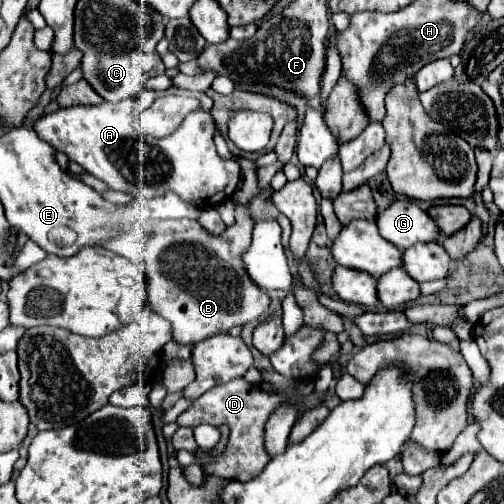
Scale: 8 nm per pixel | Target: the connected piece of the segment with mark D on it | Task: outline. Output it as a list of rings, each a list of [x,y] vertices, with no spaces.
[[[238,378],[228,384],[214,386],[212,390],[202,394],[202,398],[196,400],[186,412],[182,412],[176,422],[178,426],[190,428],[200,424],[228,426],[230,436],[220,454],[214,454],[214,448],[196,448],[192,454],[196,456],[196,464],[204,470],[204,474],[244,482],[248,478],[254,478],[268,462],[268,456],[264,454],[264,422],[268,420],[268,410],[272,410],[272,406],[276,406],[276,398],[272,398],[272,394],[246,382],[244,378]]]

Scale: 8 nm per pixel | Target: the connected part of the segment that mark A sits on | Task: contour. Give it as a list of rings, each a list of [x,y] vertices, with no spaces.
[[[172,86],[168,92],[164,92],[164,94],[194,96],[196,100],[200,100],[200,108],[190,112],[184,118],[184,122],[180,124],[180,128],[176,132],[172,132],[170,136],[152,138],[152,136],[140,136],[134,130],[134,118],[140,116],[140,112],[144,108],[148,108],[160,94],[162,92],[142,90],[138,96],[126,98],[124,102],[118,102],[118,104],[102,102],[98,106],[58,108],[56,112],[44,114],[40,120],[36,120],[34,130],[42,140],[52,142],[52,146],[58,152],[64,152],[72,162],[78,162],[86,172],[90,172],[92,176],[106,182],[112,190],[128,192],[128,194],[134,194],[136,198],[156,198],[160,194],[164,194],[164,192],[176,192],[176,194],[180,194],[180,198],[184,198],[186,202],[190,202],[192,206],[196,206],[200,210],[208,210],[208,208],[214,208],[218,202],[230,200],[232,194],[236,192],[238,184],[240,184],[240,172],[242,170],[238,168],[238,164],[222,160],[218,156],[218,152],[216,152],[216,146],[214,146],[214,122],[212,122],[212,116],[210,116],[212,98],[208,98],[204,92],[188,92],[188,90],[182,90],[182,88],[176,88],[176,86]]]

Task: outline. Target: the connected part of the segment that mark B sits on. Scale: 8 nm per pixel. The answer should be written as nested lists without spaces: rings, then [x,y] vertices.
[[[234,200],[234,208],[236,222],[220,236],[210,236],[196,220],[154,220],[144,226],[134,224],[128,232],[102,244],[102,248],[124,256],[144,272],[148,302],[160,316],[172,322],[172,336],[180,344],[196,344],[232,326],[258,322],[268,310],[268,294],[248,282],[240,262],[254,222],[244,204]]]

